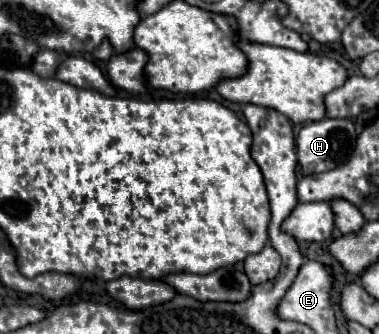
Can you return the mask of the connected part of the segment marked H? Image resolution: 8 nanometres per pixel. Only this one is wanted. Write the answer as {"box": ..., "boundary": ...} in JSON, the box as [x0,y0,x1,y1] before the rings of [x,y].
{"box":[297,120,357,174],"boundary":[[[319,120],[303,126],[297,136],[297,158],[303,174],[319,174],[349,162],[357,144],[357,132],[351,120]]]}

